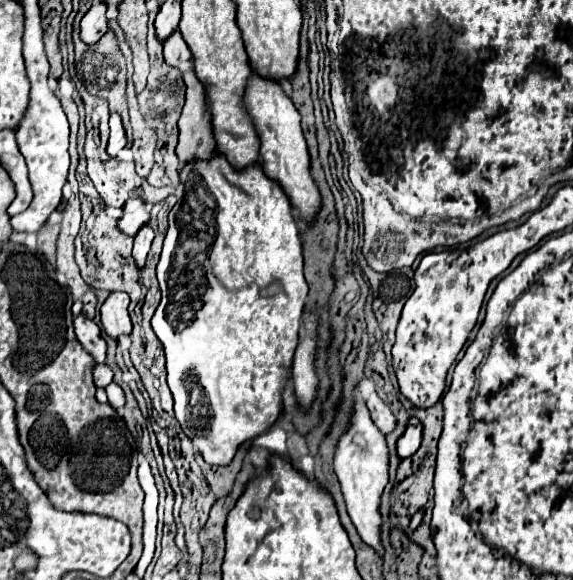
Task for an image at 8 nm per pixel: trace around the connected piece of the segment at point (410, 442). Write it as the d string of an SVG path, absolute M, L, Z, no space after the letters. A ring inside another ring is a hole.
M412 417L406 433L398 441L398 455L400 455L400 459L414 455L418 451L420 443L422 443L422 423L416 417Z

